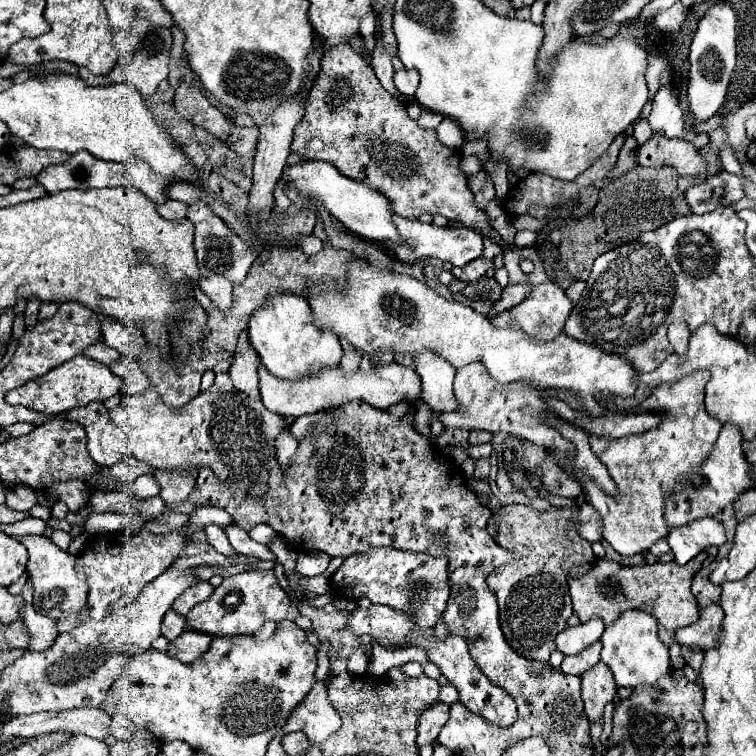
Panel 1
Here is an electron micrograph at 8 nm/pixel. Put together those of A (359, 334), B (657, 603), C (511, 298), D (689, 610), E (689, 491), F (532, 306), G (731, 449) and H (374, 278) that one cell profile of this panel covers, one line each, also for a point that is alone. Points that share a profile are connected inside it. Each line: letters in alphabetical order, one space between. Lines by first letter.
A H
B D
C
E G
F

